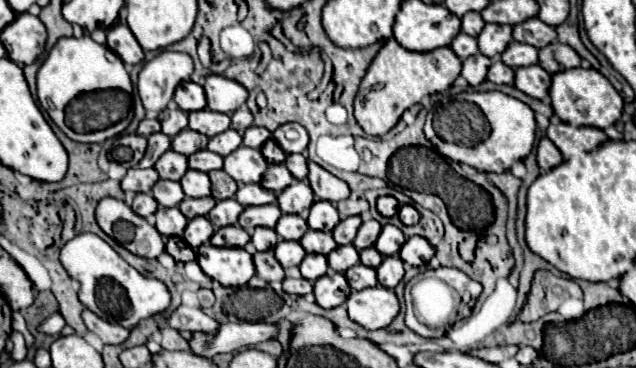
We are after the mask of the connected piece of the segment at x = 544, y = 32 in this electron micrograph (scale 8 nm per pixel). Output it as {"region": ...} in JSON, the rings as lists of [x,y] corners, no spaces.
{"region":[[[530,17],[530,19],[514,25],[512,35],[514,35],[514,41],[528,43],[536,49],[542,49],[556,39],[556,29],[542,23],[538,17]]]}

